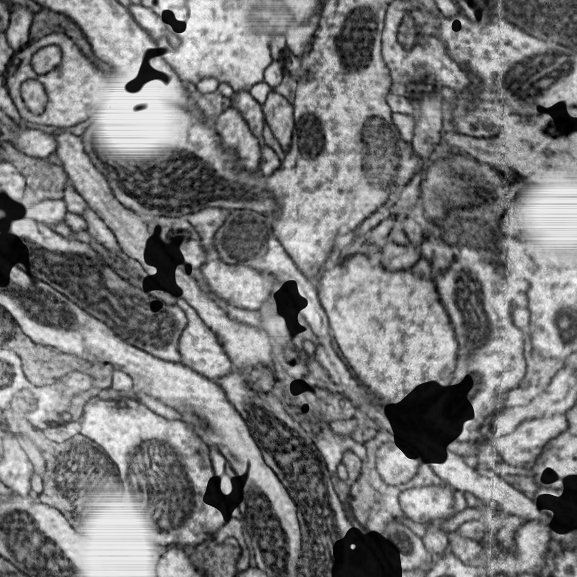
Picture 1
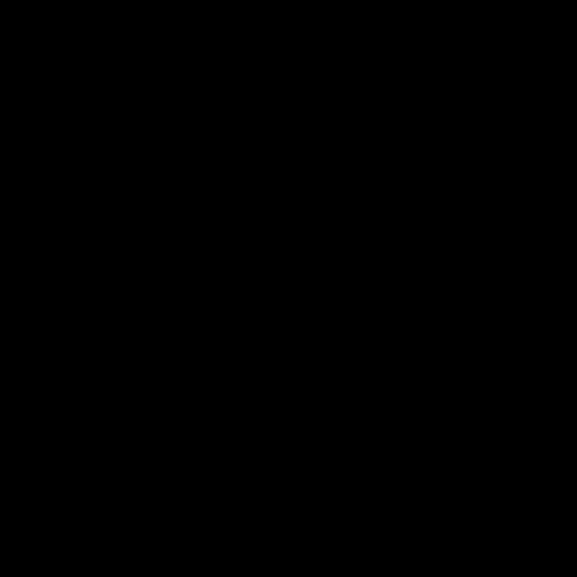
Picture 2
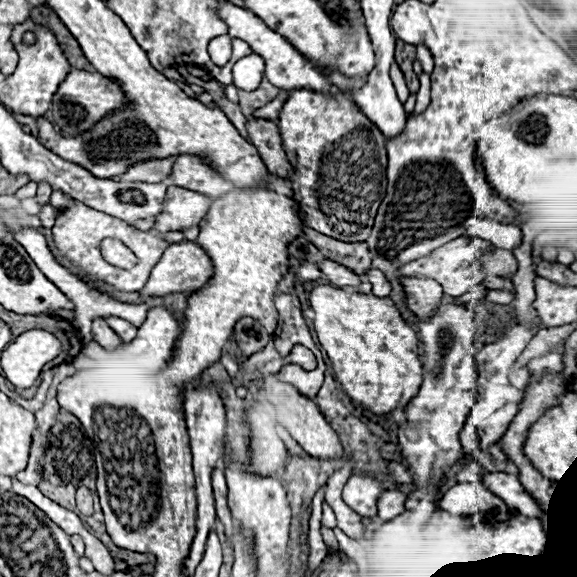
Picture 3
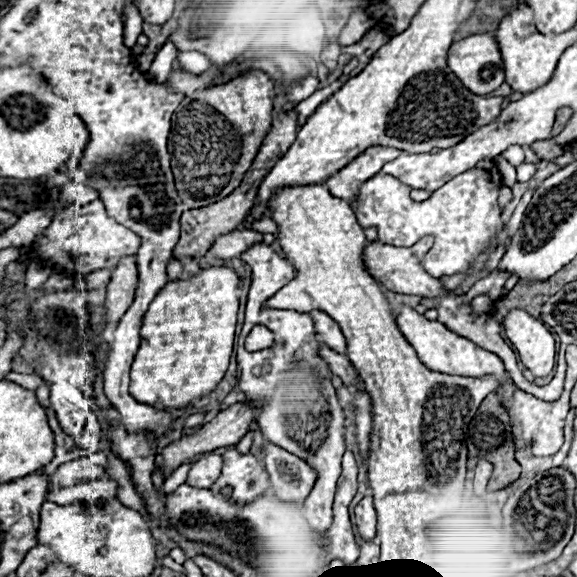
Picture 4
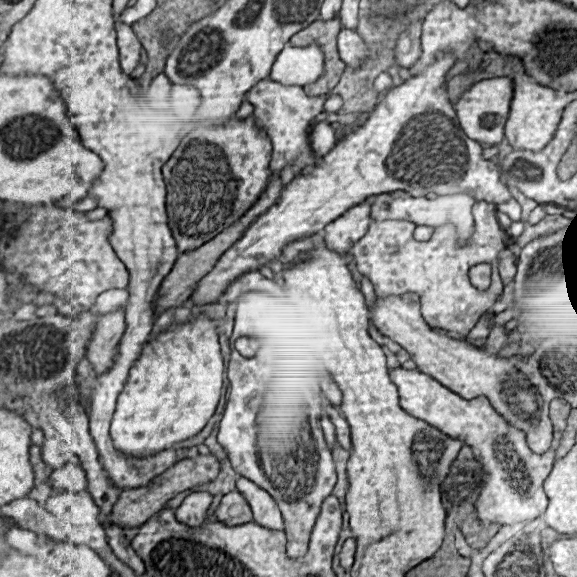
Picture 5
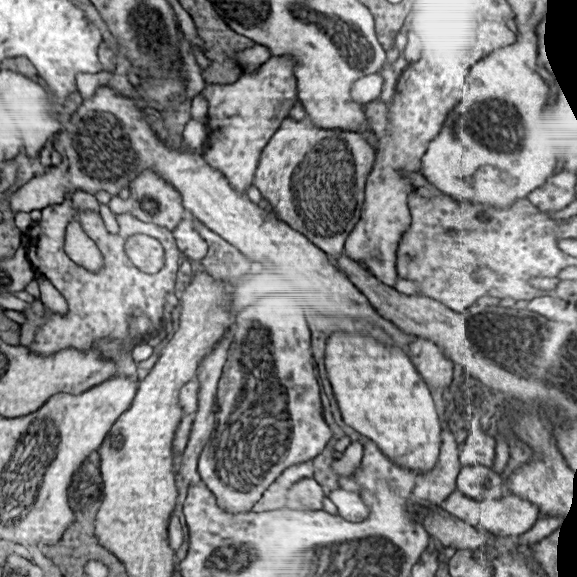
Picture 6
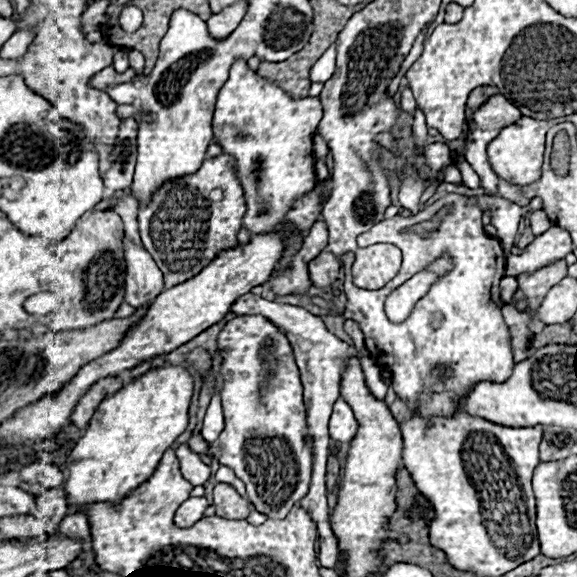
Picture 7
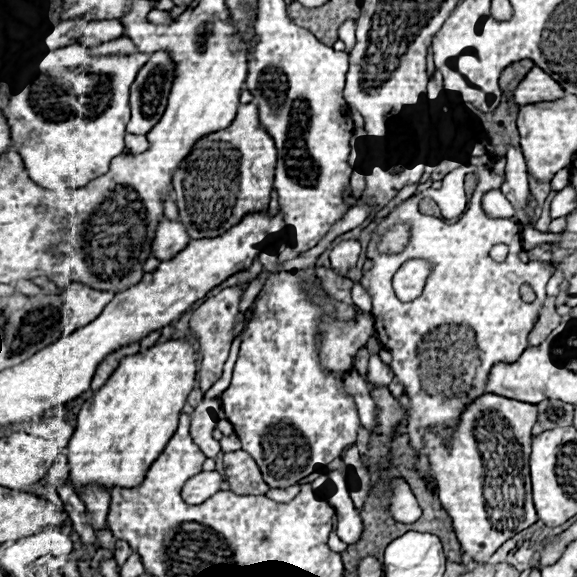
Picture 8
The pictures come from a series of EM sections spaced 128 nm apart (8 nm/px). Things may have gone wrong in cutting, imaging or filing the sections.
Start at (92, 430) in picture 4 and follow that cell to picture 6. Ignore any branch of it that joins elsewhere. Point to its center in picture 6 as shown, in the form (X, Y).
(480, 483)

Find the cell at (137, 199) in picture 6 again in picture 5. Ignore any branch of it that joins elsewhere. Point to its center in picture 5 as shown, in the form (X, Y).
(457, 208)

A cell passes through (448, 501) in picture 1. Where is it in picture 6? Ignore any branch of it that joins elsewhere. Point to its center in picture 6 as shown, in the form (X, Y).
(350, 509)

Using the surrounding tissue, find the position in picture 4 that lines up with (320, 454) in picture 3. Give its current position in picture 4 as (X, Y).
(239, 429)

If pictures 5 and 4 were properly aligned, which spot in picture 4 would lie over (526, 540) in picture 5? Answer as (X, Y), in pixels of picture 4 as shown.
(547, 488)

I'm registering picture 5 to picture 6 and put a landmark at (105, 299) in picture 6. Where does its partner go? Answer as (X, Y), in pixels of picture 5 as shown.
(438, 300)

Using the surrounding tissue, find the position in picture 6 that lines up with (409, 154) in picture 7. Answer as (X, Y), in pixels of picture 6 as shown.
(101, 135)

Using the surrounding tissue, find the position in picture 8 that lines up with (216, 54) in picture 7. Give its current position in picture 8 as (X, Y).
(251, 4)

